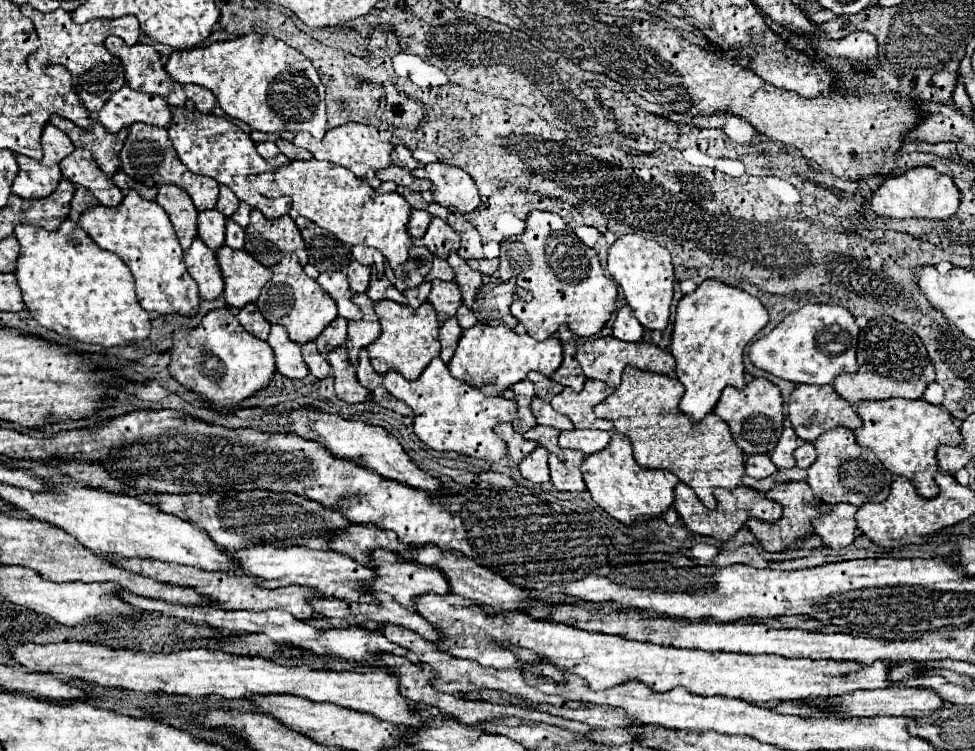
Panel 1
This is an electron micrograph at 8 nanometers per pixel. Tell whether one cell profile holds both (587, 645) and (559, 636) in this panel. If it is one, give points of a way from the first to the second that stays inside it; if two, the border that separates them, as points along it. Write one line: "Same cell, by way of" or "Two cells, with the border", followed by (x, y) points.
Same cell, by way of (573, 640)

